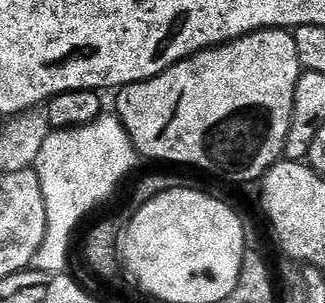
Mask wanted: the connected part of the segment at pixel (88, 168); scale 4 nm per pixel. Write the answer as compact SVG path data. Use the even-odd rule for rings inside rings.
M101 115L82 126L52 129L42 143L35 163L36 174L46 203L48 230L34 265L41 273L63 273L68 265L68 244L72 232L91 209L96 209L135 167L138 154L130 135L115 115Z

